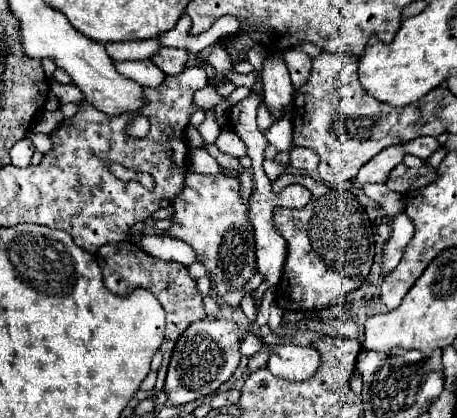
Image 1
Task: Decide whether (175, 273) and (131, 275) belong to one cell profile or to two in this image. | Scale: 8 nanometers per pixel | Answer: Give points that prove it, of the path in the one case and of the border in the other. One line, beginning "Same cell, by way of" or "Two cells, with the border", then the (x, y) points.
Same cell, by way of (157, 268)

